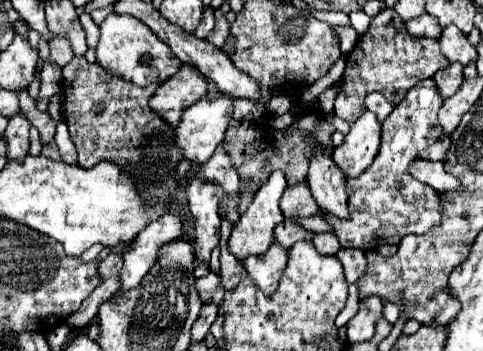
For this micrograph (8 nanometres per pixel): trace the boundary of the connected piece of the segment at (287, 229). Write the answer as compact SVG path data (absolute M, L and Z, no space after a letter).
M285 220L283 224L279 224L275 228L275 242L279 242L281 246L285 244L287 248L291 248L291 244L299 242L299 240L307 240L313 242L313 232L305 230L301 224L297 224L295 220Z

